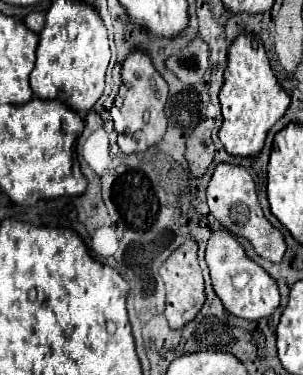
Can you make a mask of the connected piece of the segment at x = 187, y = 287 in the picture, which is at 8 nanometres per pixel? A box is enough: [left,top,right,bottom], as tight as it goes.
[159,240,205,330]

